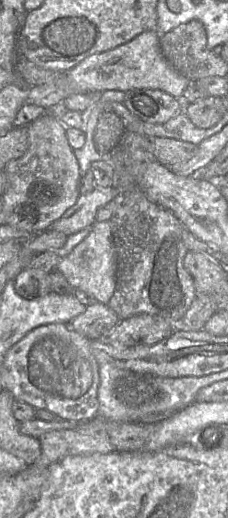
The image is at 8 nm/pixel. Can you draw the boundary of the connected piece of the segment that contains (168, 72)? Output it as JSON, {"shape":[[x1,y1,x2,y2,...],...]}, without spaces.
{"shape":[[144,31,126,44,94,54,62,74,54,83,32,87,26,103,47,110,73,94,101,94,109,90,127,92,132,89,161,90,181,99,189,79,175,70,164,58,159,37,156,31]]}

